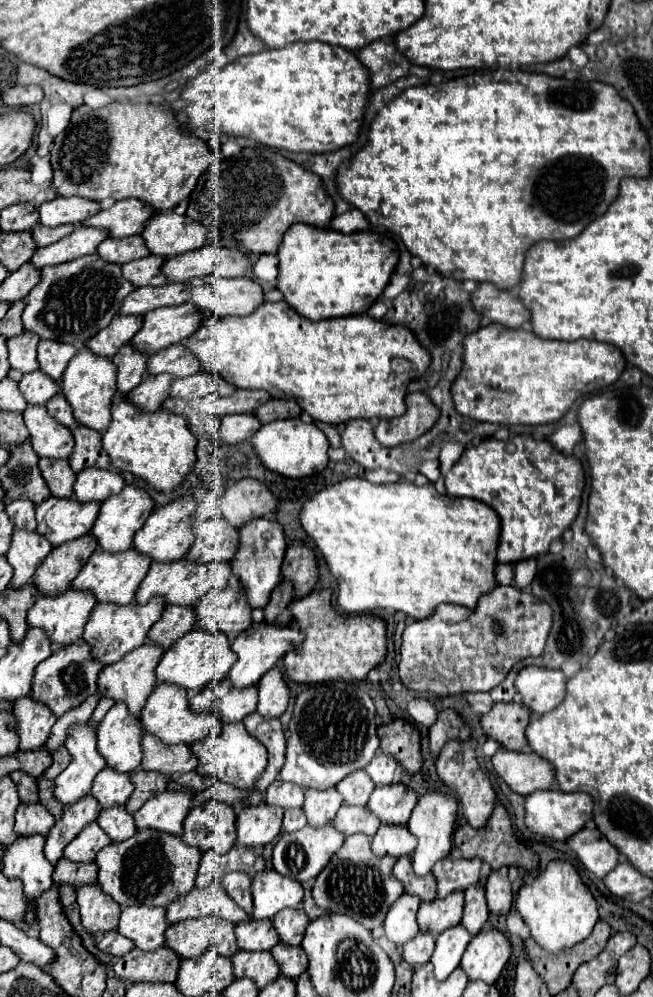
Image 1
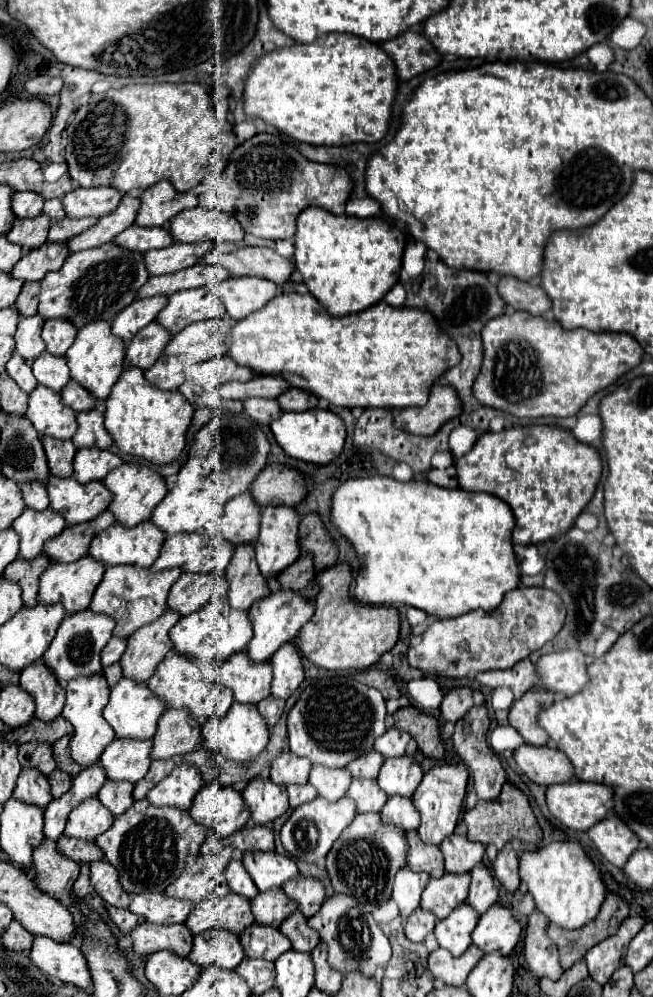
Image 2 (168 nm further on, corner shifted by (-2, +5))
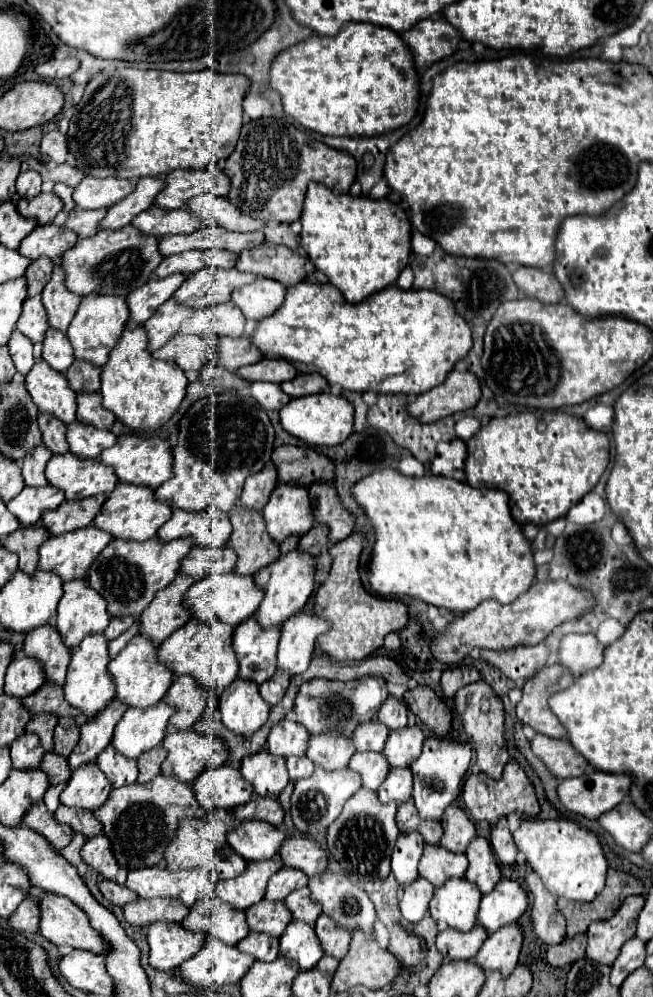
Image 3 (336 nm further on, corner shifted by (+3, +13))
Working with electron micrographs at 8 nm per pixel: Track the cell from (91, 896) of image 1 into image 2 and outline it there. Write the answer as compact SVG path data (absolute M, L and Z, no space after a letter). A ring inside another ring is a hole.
M107 861L91 863L91 887L109 907L129 907L129 895L121 889L117 871Z

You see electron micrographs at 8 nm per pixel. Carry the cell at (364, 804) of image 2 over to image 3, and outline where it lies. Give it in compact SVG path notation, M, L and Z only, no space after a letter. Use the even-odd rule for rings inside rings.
M358 751L352 759L350 759L350 767L354 767L354 771L358 771L362 775L362 787L370 787L372 791L376 791L382 781L388 775L388 761L384 757L384 753L376 753L376 751Z

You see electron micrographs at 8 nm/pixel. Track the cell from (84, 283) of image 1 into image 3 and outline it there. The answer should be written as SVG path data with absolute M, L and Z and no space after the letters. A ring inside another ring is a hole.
M126 225L118 231L100 231L94 237L80 239L70 251L66 251L66 255L62 255L62 265L66 271L66 287L80 297L94 291L106 295L128 295L154 275L154 269L162 259L158 237L144 235L136 227Z

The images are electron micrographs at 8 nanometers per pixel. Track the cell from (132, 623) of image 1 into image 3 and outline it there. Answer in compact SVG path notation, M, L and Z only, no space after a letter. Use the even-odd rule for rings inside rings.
M158 537L148 539L144 543L126 541L126 539L112 539L108 547L96 557L96 561L88 569L88 585L96 589L108 603L108 613L114 617L134 615L138 617L150 601L156 597L160 589L172 583L178 575L180 561L192 547L192 539L172 539L168 543L160 541Z

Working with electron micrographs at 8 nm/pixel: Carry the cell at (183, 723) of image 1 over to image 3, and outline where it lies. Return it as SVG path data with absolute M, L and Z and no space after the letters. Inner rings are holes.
M190 619L184 627L176 629L162 645L160 645L160 661L170 667L174 675L194 675L194 679L216 691L218 695L238 677L238 659L232 649L232 633L234 627L230 623L216 621L214 625L202 623L198 619Z

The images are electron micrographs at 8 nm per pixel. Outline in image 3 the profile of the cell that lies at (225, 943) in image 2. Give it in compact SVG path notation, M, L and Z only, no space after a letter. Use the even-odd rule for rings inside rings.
M216 895L194 903L186 919L182 919L182 925L190 931L216 935L230 945L236 945L250 931L244 911L236 911L232 905L220 901Z

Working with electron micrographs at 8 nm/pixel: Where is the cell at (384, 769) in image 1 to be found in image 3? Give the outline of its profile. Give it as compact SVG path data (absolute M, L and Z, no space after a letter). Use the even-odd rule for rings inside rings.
M390 695L386 699L386 703L382 703L376 719L380 723L386 723L388 729L398 729L398 727L406 727L408 723L408 707L402 699Z

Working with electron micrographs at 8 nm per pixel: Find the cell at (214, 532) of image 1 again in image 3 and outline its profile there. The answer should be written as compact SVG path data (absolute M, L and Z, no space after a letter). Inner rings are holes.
M268 463L262 471L250 475L250 479L246 479L246 485L244 485L244 491L238 499L238 503L244 507L260 511L268 503L268 497L276 485L278 485L276 465Z

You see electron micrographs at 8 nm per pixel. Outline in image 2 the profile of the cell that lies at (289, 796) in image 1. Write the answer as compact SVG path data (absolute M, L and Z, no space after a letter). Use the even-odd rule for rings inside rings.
M281 753L271 763L271 781L277 785L305 785L309 779L311 763L307 759L295 759L291 753Z

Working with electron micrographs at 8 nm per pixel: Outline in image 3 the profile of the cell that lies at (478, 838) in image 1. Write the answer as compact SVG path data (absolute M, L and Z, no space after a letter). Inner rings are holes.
M514 759L506 763L504 773L502 773L502 779L498 779L498 781L496 779L490 779L484 773L470 775L468 781L464 783L464 789L462 789L462 801L464 801L468 813L470 813L470 817L474 821L486 819L490 825L494 825L502 815L510 815L512 811L524 813L528 817L534 817L540 811L534 785L528 779L528 775L524 773L524 769L518 765L518 761L514 761Z

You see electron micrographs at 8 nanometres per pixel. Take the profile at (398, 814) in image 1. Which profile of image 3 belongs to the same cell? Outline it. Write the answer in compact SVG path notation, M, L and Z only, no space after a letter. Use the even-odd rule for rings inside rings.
M420 725L402 727L390 731L390 737L384 747L384 755L390 767L408 767L414 759L418 759L424 743L424 731Z

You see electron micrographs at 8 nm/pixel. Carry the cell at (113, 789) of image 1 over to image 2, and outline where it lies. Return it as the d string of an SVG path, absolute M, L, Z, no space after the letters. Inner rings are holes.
M113 739L107 745L107 751L103 751L103 759L99 759L101 769L105 771L105 777L109 781L129 781L137 783L145 777L149 769L149 751L151 741L143 743L129 743L129 741L117 741Z

